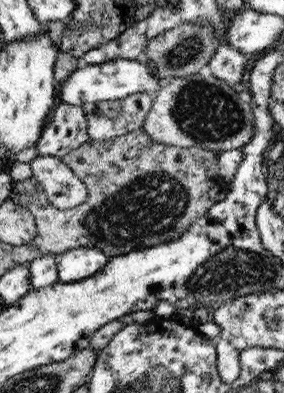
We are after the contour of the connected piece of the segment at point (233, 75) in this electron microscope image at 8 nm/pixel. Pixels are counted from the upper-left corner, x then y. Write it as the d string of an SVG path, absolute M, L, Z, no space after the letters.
M222 41L222 43L217 43L216 52L209 60L209 67L214 77L218 77L230 85L235 85L245 81L248 60L250 60L250 56L240 53L236 47Z

